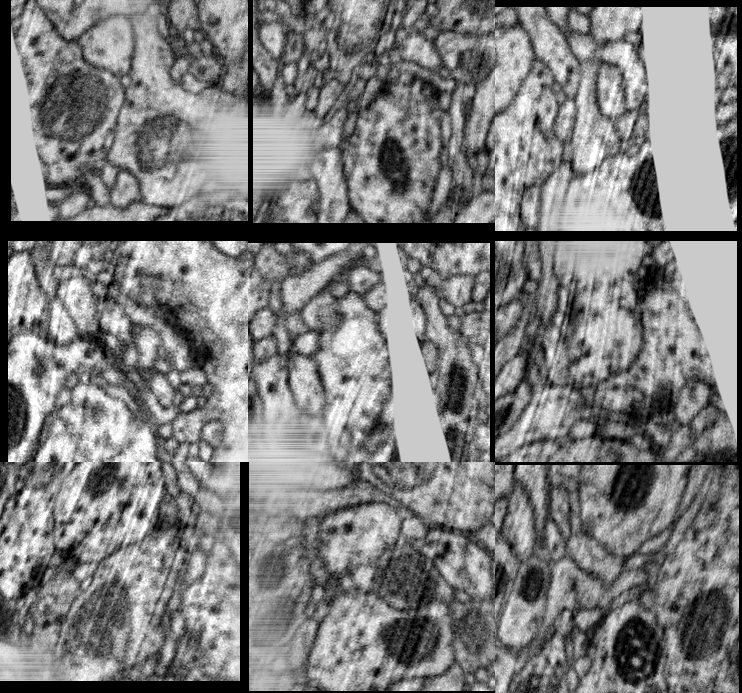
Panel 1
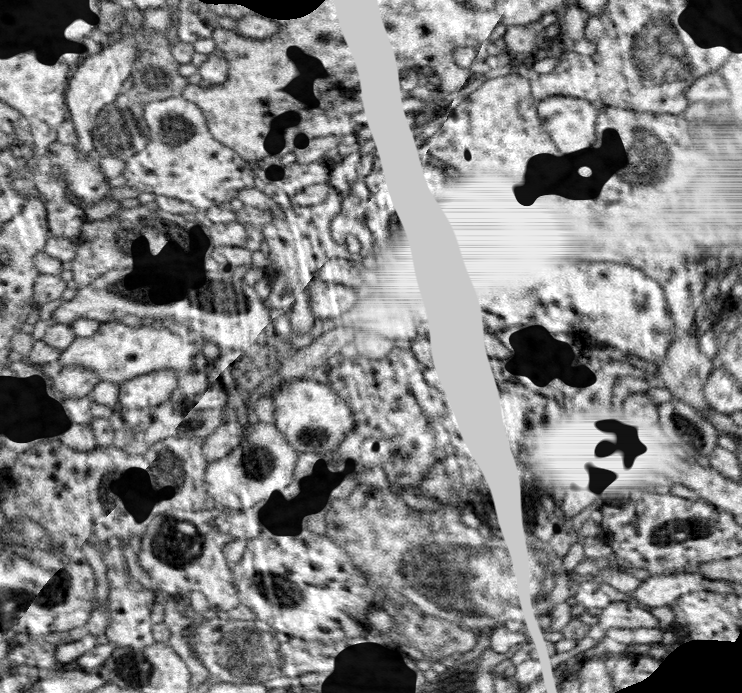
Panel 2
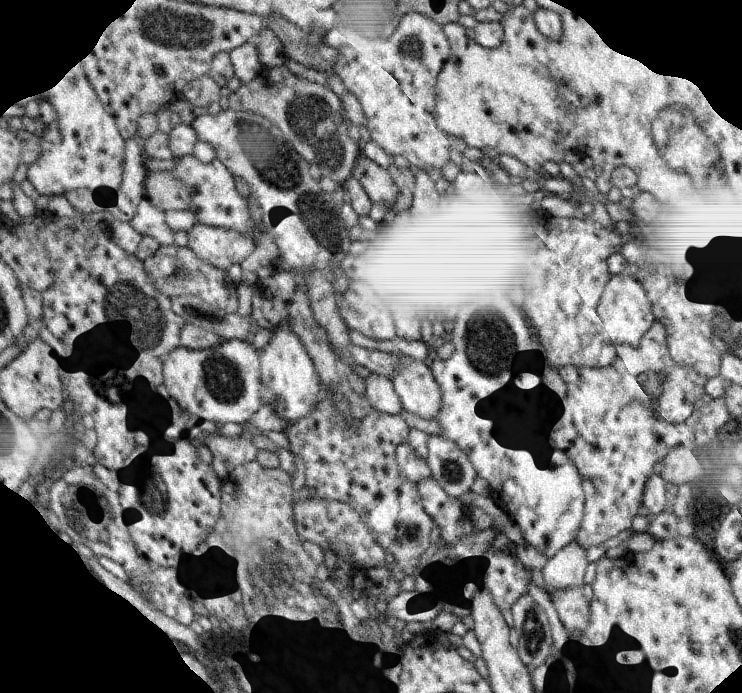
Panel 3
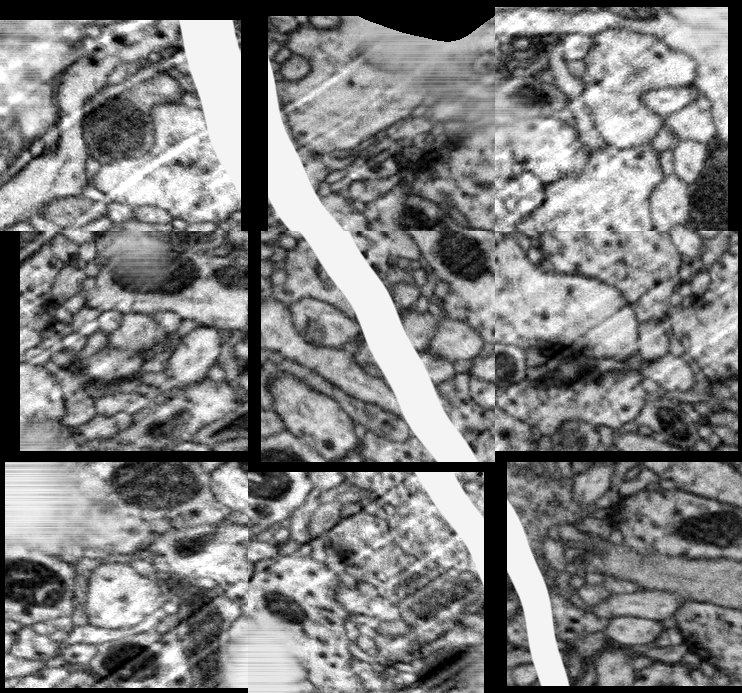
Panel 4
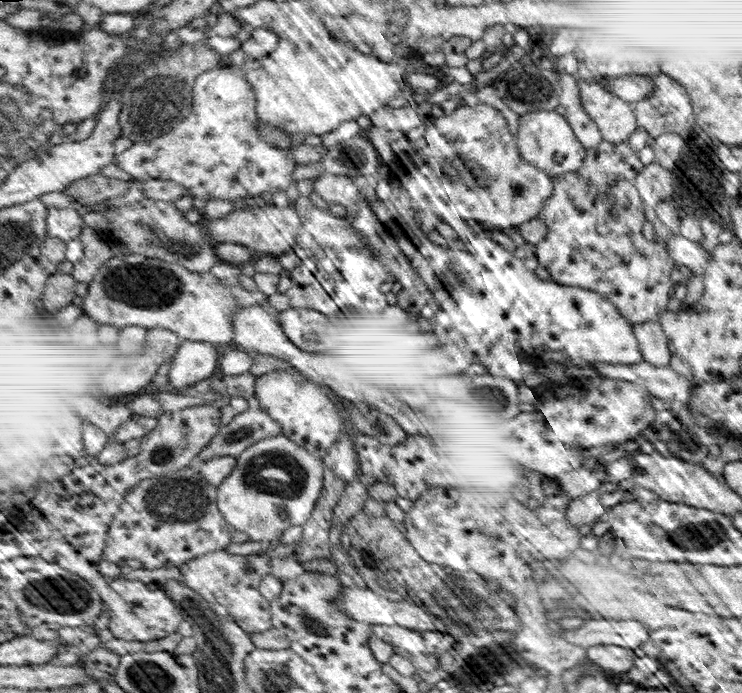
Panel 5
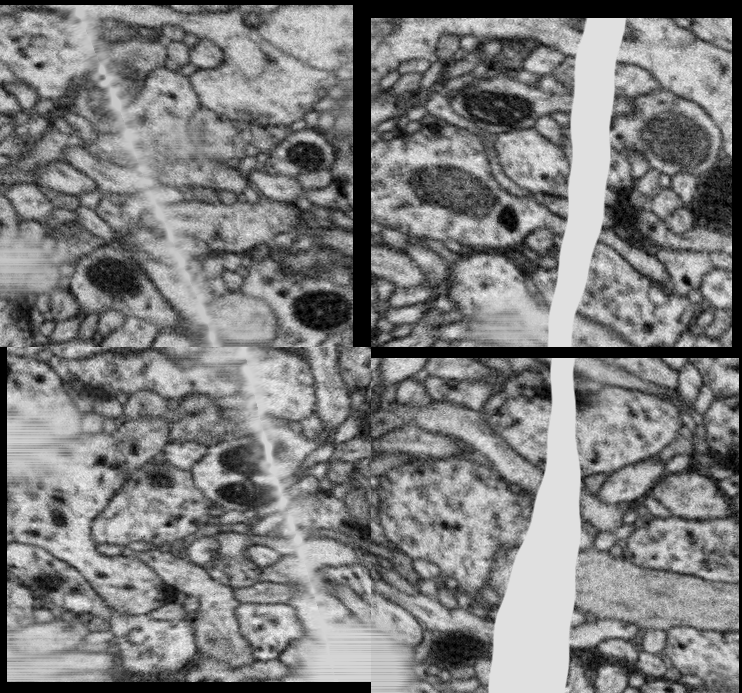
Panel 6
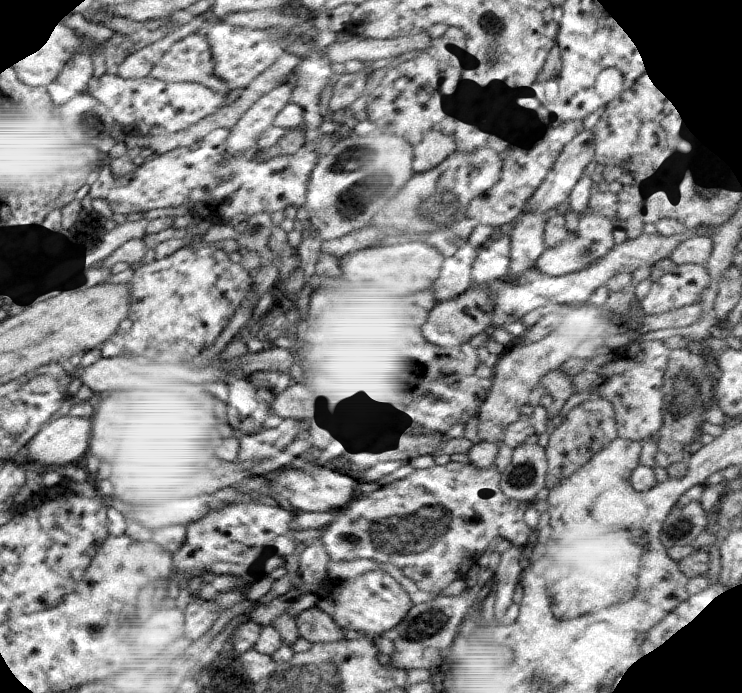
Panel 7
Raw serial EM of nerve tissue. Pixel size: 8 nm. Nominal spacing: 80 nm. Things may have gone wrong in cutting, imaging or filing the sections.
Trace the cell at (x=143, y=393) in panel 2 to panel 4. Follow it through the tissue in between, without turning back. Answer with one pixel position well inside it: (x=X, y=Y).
(x=192, y=359)

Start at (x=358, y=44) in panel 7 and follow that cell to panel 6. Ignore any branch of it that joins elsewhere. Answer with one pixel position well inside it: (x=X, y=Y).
(x=218, y=631)

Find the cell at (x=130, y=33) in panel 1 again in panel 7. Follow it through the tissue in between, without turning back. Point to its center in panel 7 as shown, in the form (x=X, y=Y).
(x=372, y=603)

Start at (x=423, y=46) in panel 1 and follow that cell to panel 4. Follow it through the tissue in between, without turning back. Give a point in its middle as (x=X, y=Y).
(x=590, y=485)

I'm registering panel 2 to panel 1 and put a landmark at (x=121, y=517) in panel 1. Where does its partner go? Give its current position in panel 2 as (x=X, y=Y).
(x=315, y=564)

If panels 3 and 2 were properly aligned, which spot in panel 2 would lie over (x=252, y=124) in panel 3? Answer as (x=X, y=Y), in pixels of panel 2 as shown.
(x=109, y=279)

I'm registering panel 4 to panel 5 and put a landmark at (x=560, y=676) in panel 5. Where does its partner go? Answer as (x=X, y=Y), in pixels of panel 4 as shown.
(x=579, y=647)

